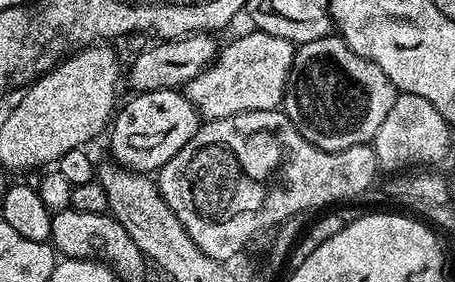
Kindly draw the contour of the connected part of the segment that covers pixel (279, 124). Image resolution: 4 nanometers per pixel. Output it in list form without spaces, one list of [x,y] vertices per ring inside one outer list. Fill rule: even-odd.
[[[255,110],[254,112],[244,112],[243,114],[235,114],[227,118],[219,118],[218,120],[205,120],[201,125],[191,142],[187,142],[187,146],[183,146],[183,150],[179,150],[179,154],[175,154],[175,158],[171,158],[167,163],[159,169],[155,176],[157,188],[161,191],[161,196],[167,202],[167,206],[171,206],[171,210],[175,214],[175,218],[179,218],[179,222],[183,224],[187,230],[189,237],[195,242],[195,246],[216,260],[227,260],[232,255],[239,254],[249,248],[248,244],[256,238],[260,232],[273,230],[277,228],[285,219],[292,216],[308,213],[308,208],[321,208],[317,210],[325,210],[330,206],[340,205],[342,202],[353,202],[356,196],[364,197],[367,192],[374,187],[373,179],[379,175],[377,167],[377,159],[375,158],[375,150],[372,143],[356,144],[347,150],[339,150],[338,152],[328,152],[322,148],[317,148],[311,142],[307,142],[307,138],[303,138],[303,134],[297,132],[296,126],[289,121],[288,116],[281,110]]]

